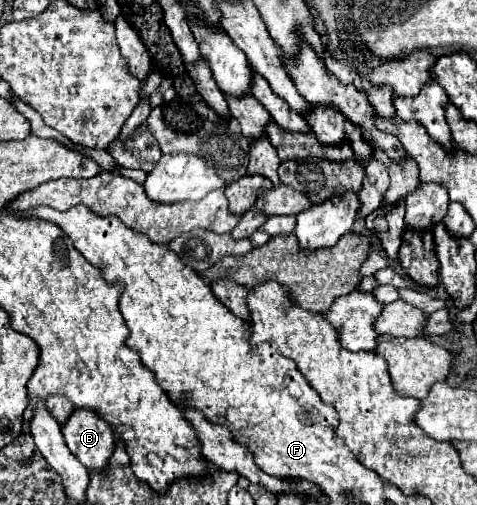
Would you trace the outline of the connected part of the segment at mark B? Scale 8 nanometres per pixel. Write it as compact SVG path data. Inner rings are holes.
M81 409L69 417L69 423L65 423L65 427L61 427L63 431L63 437L65 437L65 443L69 447L69 451L91 471L91 473L97 473L97 471L105 471L107 469L107 463L115 451L115 435L111 431L111 427L99 417L99 415L93 415L93 411L89 409Z

